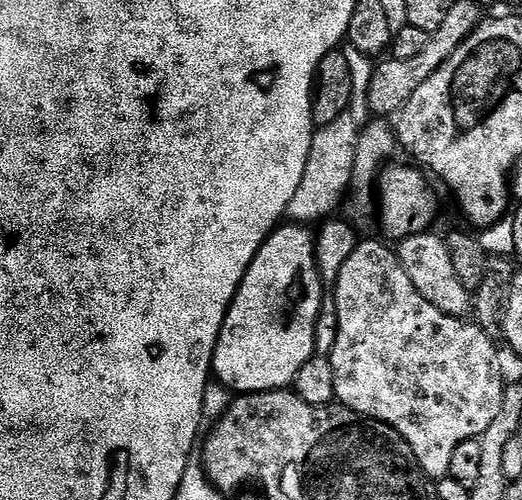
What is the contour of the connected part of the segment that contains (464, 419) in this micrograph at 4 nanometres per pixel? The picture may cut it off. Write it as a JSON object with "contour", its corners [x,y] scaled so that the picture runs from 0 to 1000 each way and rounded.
{"contour":[[[697,478],[676,500],[676,508],[669,508],[669,516],[661,522],[661,532],[653,532],[653,548],[646,548],[646,564],[640,572],[642,602],[646,604],[646,684],[638,684],[638,700],[632,708],[634,730],[638,732],[638,772],[642,774],[642,798],[655,814],[669,818],[672,824],[682,824],[688,832],[699,832],[705,840],[726,840],[734,848],[743,848],[753,860],[761,860],[776,876],[776,884],[784,884],[784,892],[791,900],[791,908],[799,916],[799,924],[808,932],[810,946],[816,948],[828,962],[839,964],[860,946],[860,924],[868,924],[868,900],[875,900],[875,892],[883,892],[883,884],[893,880],[908,880],[929,868],[929,860],[937,860],[939,848],[944,846],[944,836],[952,836],[952,826],[960,822],[960,804],[964,802],[964,778],[967,774],[967,758],[964,760],[964,744],[956,738],[956,704],[948,698],[950,682],[935,672],[916,648],[895,636],[862,632],[845,620],[837,620],[837,612],[830,612],[830,604],[814,604],[814,596],[807,596],[807,588],[799,588],[799,572],[791,572],[791,564],[784,564],[784,548],[776,548],[776,540],[764,522],[762,502],[739,496],[739,486],[724,488],[718,480]]]}

